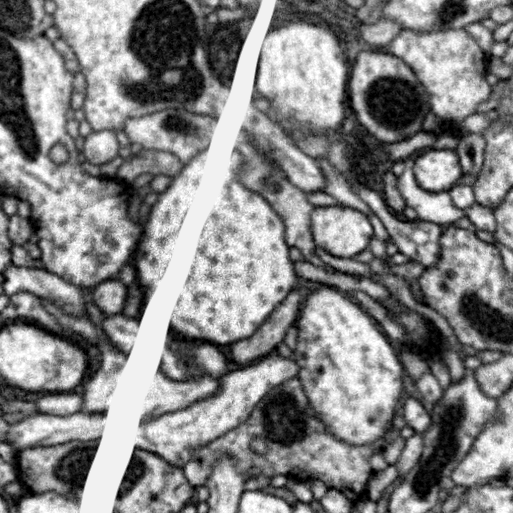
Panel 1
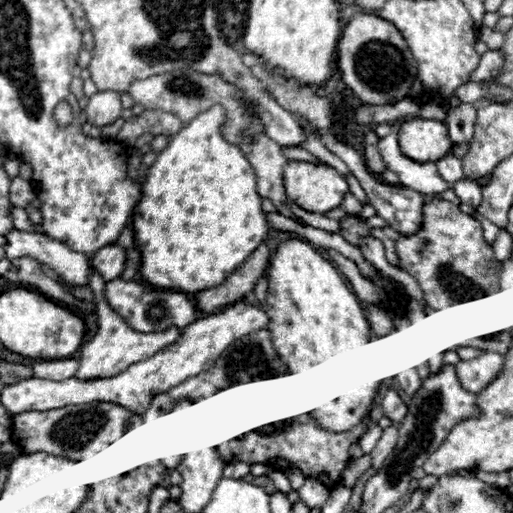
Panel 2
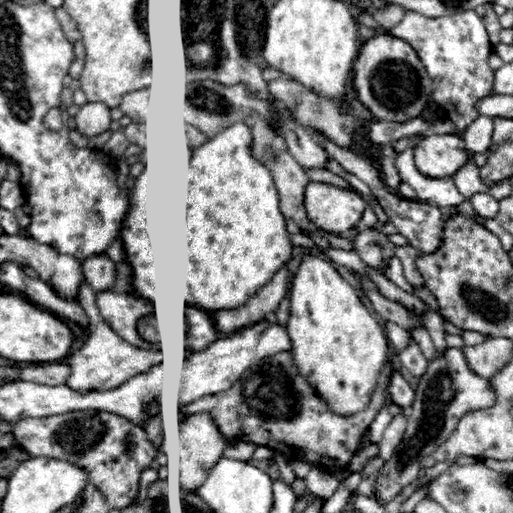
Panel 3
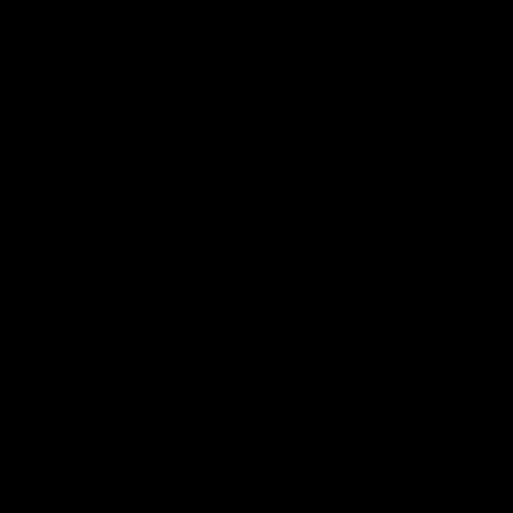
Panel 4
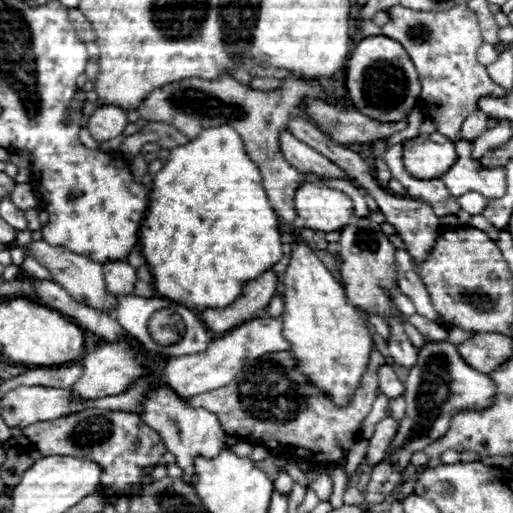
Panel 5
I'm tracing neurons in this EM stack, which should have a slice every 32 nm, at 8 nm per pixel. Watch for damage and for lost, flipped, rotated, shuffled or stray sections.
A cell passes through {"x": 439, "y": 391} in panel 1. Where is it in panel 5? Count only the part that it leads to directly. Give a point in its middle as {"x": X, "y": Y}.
{"x": 366, "y": 258}

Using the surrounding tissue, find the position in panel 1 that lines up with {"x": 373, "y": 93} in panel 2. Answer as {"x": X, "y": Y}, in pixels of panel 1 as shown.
{"x": 388, "y": 132}

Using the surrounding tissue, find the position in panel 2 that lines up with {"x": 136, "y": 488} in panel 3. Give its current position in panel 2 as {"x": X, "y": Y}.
{"x": 146, "y": 504}

